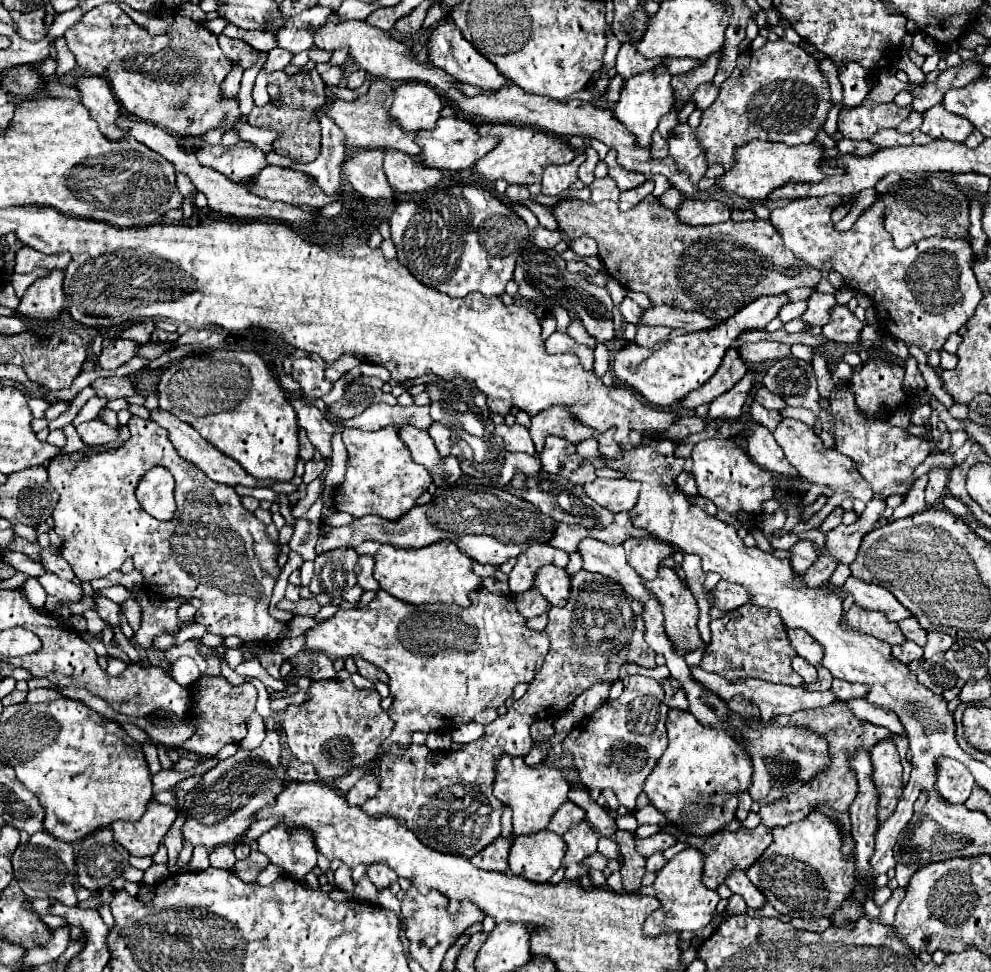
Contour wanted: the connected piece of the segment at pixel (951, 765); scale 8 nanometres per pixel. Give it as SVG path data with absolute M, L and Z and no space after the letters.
M952 758L940 760L940 774L936 782L936 790L948 804L964 804L968 794L972 792L974 782L968 768Z

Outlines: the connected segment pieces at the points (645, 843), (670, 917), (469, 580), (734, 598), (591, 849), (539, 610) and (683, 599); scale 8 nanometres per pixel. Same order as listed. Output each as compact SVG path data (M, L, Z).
M654 834L654 836L648 836L648 838L636 838L636 850L638 854L642 854L644 858L656 854L656 852L662 852L666 850L668 846L672 846L676 842L676 838L672 838L670 834Z
M694 848L682 850L680 854L670 858L662 870L656 872L654 888L656 888L656 898L660 900L660 908L646 918L642 926L644 938L658 938L662 934L684 932L684 930L696 932L708 926L720 896L716 890L710 890L700 882L700 874L702 874L702 854Z
M436 542L418 550L392 548L382 544L374 556L374 578L380 582L382 590L400 598L406 604L456 604L458 608L466 608L470 604L468 594L482 584L472 570L474 560L458 550L454 542Z
M720 580L718 586L714 590L710 590L708 594L712 598L712 606L722 612L734 610L734 608L748 602L748 594L744 594L744 588L728 586L728 582L724 582L724 580Z
M582 820L580 824L572 826L572 830L568 834L564 834L562 838L568 844L562 864L568 866L568 862L582 862L584 858L592 856L596 852L596 844L598 844L600 836L592 830L592 826L586 820Z
M526 590L526 592L520 592L520 594L512 594L512 600L518 608L518 612L524 616L524 618L536 618L536 616L542 616L546 610L548 610L548 600L536 590Z
M660 568L660 574L652 582L644 582L644 586L648 586L648 590L652 590L660 598L660 604L662 604L662 610L664 610L664 618L666 618L666 634L672 640L674 648L680 650L680 652L694 652L694 650L704 648L704 642L700 640L700 632L696 628L700 610L698 610L694 594L680 580L680 576L672 568Z

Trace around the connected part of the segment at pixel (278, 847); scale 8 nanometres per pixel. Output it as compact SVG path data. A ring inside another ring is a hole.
M280 824L258 838L258 850L264 852L272 864L284 868L288 876L298 876L298 880L316 866L318 856L308 834L288 834Z

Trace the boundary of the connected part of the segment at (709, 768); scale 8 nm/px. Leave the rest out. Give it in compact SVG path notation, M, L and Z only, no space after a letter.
M672 708L666 720L668 748L644 782L644 792L670 824L694 836L712 836L736 818L738 792L748 790L752 762L724 730L704 728L690 712Z

